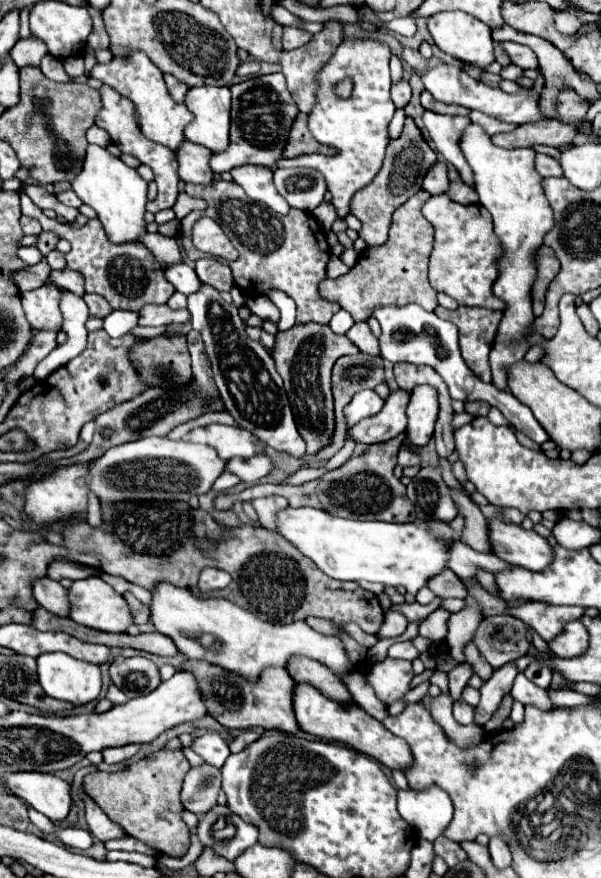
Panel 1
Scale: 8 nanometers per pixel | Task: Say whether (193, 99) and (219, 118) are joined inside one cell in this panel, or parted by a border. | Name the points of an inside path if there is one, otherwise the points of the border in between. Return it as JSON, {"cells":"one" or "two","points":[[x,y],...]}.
{"cells":"one","points":[[206,109]]}

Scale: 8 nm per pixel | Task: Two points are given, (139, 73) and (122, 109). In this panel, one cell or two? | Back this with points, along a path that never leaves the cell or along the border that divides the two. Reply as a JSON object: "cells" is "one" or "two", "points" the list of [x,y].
{"cells":"two","points":[[104,85],[115,88],[121,96],[125,96],[135,105],[140,131],[143,131],[143,134],[149,140],[167,146],[167,148],[176,152]]}

